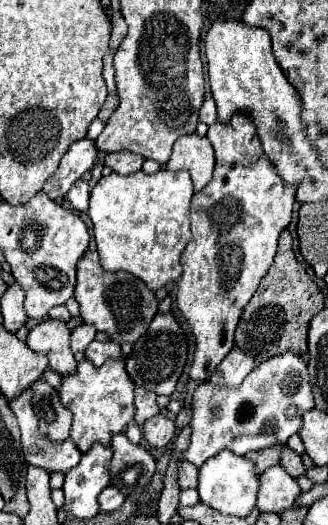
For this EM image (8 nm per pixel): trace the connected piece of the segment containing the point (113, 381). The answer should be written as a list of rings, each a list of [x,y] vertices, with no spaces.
[[[88,359],[78,363],[78,371],[74,375],[62,375],[62,385],[58,389],[60,401],[74,413],[74,423],[70,431],[70,439],[84,453],[92,447],[92,443],[110,445],[112,437],[134,419],[134,383],[126,373],[122,361],[104,363],[102,367],[94,367]]]

